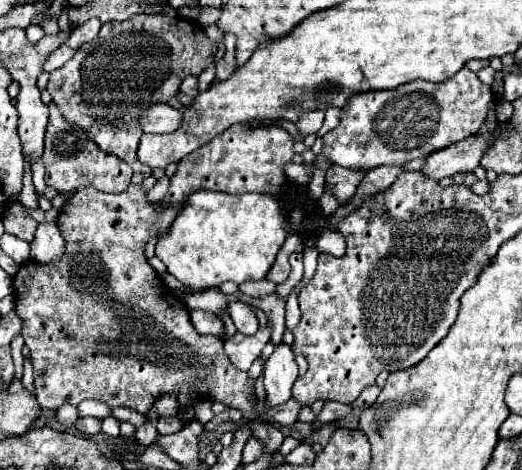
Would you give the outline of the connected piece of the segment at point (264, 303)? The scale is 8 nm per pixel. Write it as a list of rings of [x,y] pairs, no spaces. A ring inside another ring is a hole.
[[[277,292],[263,296],[263,298],[251,298],[250,296],[238,293],[235,295],[226,295],[228,303],[241,301],[243,303],[255,306],[263,310],[269,318],[271,324],[271,342],[277,346],[283,342],[283,332],[285,332],[285,298],[281,298]]]

